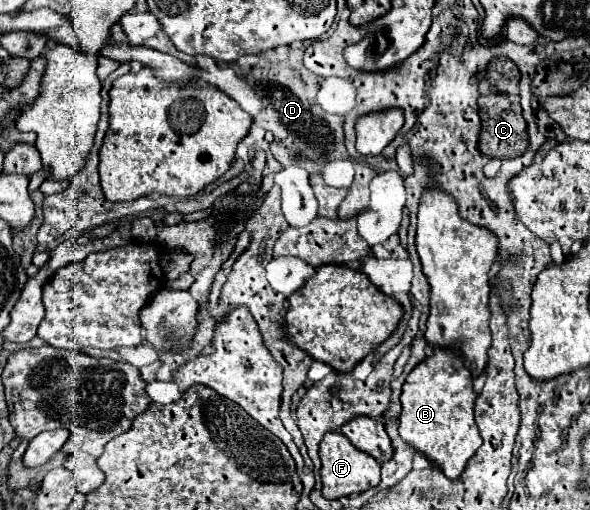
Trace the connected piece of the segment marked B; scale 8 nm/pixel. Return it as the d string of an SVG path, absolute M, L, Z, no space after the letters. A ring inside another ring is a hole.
M433 347L433 353L407 375L403 385L399 435L413 449L423 451L435 461L453 481L459 479L469 457L481 447L481 435L473 419L475 399L477 393L473 391L471 371L465 367L463 357L457 357L457 351L449 347Z

